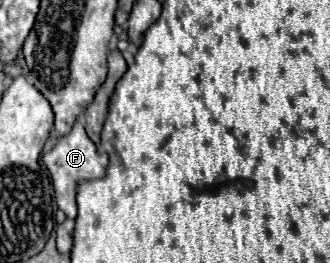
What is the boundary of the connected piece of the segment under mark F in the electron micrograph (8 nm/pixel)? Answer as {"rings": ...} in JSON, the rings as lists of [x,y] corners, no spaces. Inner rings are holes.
{"rings":[[[75,122],[71,132],[61,136],[57,140],[57,144],[47,154],[43,154],[43,164],[47,166],[47,170],[51,174],[51,182],[53,182],[53,190],[55,190],[55,202],[57,202],[59,210],[63,210],[67,218],[75,218],[77,216],[77,206],[75,206],[77,182],[101,178],[105,174],[105,168],[107,168],[107,154],[99,154],[95,144],[85,134],[83,124]]]}

